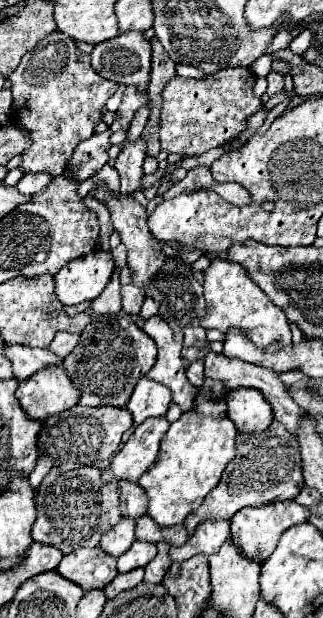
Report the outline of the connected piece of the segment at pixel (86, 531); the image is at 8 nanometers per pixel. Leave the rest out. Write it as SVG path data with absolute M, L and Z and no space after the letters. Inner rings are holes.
M84 466L66 474L54 468L38 488L38 518L32 526L32 536L40 544L60 548L62 554L70 554L76 548L94 548L100 544L100 536L120 520L118 496L118 484L104 484L98 468Z

